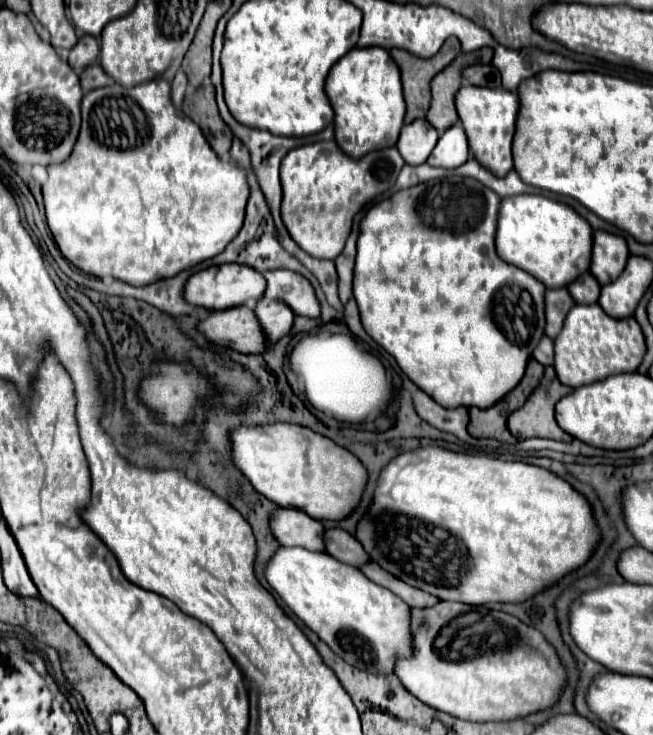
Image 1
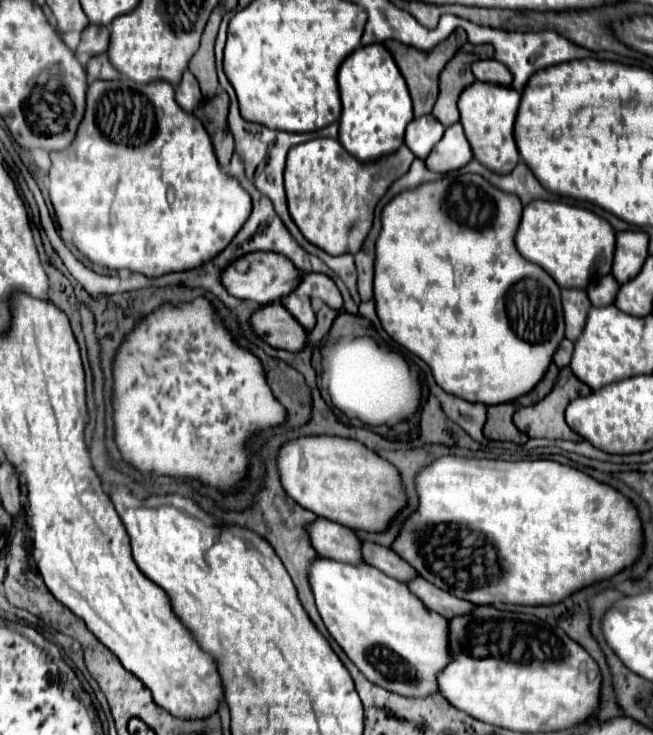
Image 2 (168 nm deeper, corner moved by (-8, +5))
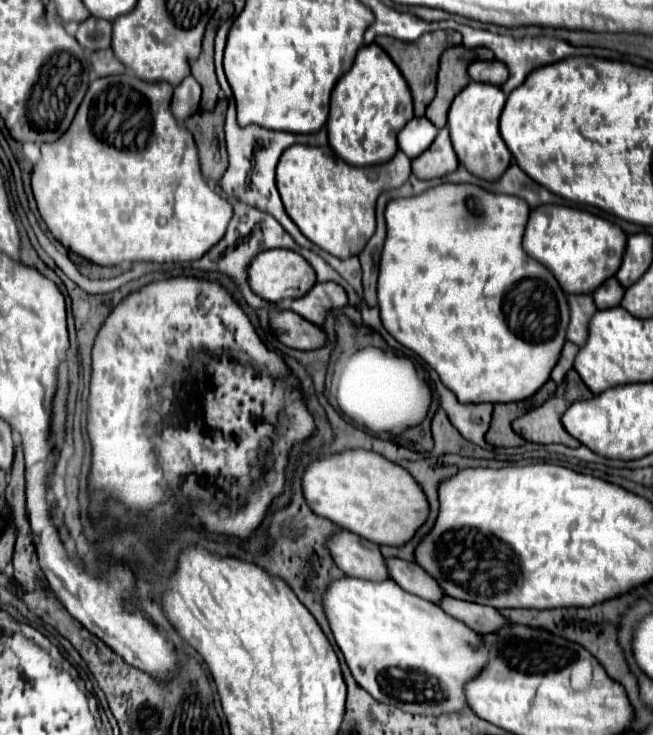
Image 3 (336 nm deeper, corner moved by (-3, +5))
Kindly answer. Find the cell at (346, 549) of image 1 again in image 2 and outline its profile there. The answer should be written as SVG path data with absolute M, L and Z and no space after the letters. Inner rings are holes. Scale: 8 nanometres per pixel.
M364 542L362 554L364 554L366 564L382 570L384 574L392 576L392 578L398 580L398 582L404 582L404 584L406 584L406 582L418 578L416 570L414 570L408 562L404 562L404 560L402 560L394 550L390 550L390 548Z

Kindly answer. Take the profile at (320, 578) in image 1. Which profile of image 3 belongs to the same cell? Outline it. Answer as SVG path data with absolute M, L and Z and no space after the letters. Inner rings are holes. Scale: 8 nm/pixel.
M343 576L327 586L323 594L323 612L353 678L375 700L395 704L405 712L423 716L439 716L467 706L463 684L481 672L487 662L487 650L471 628L445 614L437 604L405 592L389 578L375 582Z

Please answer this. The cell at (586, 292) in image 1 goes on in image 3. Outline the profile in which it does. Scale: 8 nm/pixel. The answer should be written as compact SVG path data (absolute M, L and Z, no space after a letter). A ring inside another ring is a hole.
M611 278L611 280L605 280L591 296L593 296L597 308L613 308L613 306L619 306L619 302L623 298L623 292L625 290L619 284L619 280Z

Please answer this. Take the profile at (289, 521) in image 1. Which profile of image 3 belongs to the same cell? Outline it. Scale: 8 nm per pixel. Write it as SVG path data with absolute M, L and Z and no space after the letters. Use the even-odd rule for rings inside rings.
M339 530L327 538L325 546L331 558L335 560L337 568L343 570L347 576L367 578L367 580L389 578L377 544L349 530Z

